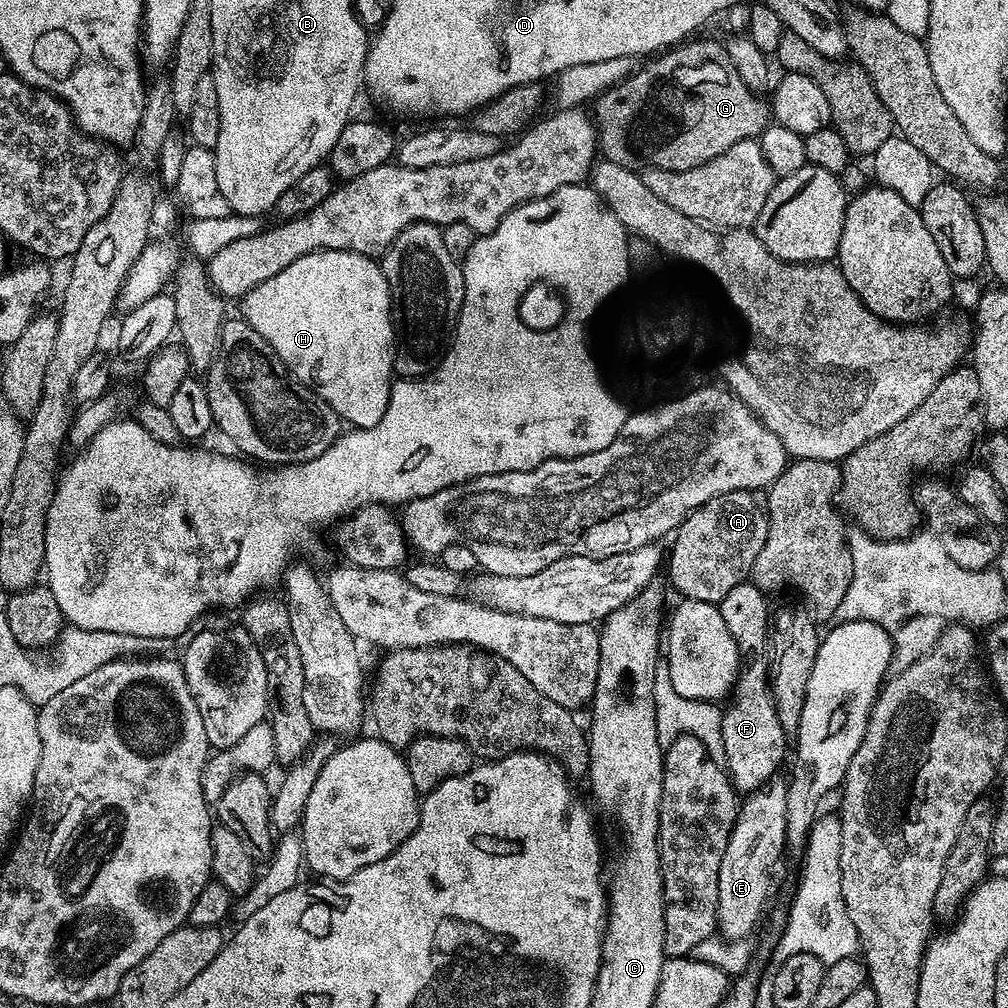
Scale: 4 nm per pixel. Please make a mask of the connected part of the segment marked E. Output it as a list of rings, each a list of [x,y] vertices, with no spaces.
[[[773,778],[756,791],[747,793],[739,805],[732,833],[728,835],[726,854],[722,854],[722,866],[718,870],[716,926],[721,937],[749,937],[764,910],[764,902],[772,888],[768,871],[786,852],[787,794],[787,783]]]

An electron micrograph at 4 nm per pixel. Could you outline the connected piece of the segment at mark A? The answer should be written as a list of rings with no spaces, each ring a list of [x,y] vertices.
[[[738,490],[730,494],[722,494],[718,498],[710,498],[710,502],[701,508],[695,508],[680,524],[674,533],[676,541],[672,544],[672,553],[666,556],[666,572],[672,584],[681,593],[681,597],[689,600],[701,600],[718,605],[726,594],[739,584],[749,579],[754,558],[766,546],[768,533],[768,497],[763,491]]]

